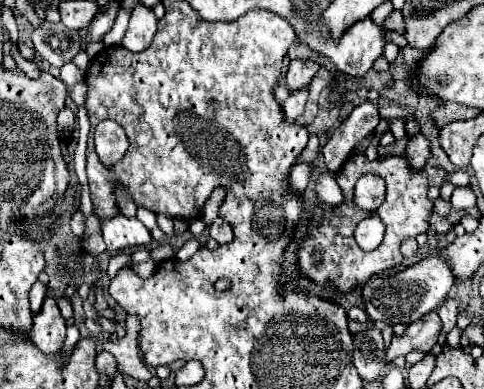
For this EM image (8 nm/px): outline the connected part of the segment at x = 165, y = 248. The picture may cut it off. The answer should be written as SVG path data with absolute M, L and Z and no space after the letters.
M159 245L159 247L155 247L153 251L151 251L151 261L155 261L155 263L161 263L161 261L169 261L169 259L173 259L175 257L175 253L173 253L173 249L171 249L171 245Z

